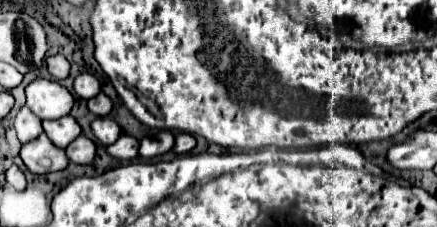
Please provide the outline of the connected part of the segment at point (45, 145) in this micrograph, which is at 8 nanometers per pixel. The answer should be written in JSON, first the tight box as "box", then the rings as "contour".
{"box":[20,134,70,174],"contour":[[[40,134],[34,142],[24,144],[20,150],[20,156],[32,174],[64,170],[70,162],[66,152],[62,148],[54,146],[46,134]]]}

